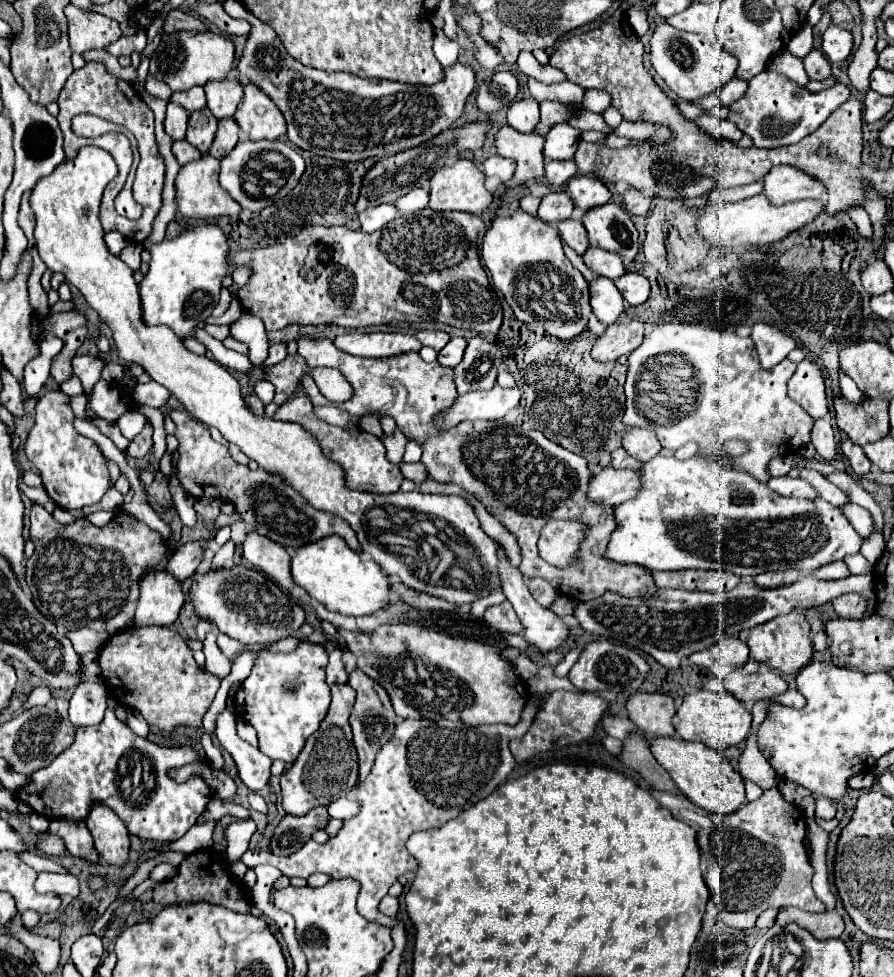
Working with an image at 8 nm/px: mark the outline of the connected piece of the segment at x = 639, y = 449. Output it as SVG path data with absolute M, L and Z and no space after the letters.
M629 428L623 436L623 448L643 464L659 454L661 444L653 430L647 428Z

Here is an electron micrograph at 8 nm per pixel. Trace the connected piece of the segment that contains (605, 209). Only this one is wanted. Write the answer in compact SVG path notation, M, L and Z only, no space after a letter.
M615 202L595 206L583 214L583 224L591 246L599 246L609 252L617 252L623 258L633 260L637 254L637 230L629 214Z

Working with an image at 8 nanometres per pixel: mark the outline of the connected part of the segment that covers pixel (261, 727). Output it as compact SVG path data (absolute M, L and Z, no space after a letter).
M301 642L293 652L257 650L251 674L235 694L235 712L237 718L249 722L257 730L259 750L269 758L293 764L305 740L327 716L331 700L325 682L325 666L327 650L311 642Z

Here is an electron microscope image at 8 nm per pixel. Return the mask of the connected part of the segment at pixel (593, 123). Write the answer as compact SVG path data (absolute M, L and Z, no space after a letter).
M581 108L581 116L575 116L573 120L569 120L569 124L573 124L579 130L597 130L603 134L611 134L611 130L613 130L611 126L605 124L601 114L593 114L593 112L583 110L583 108Z

